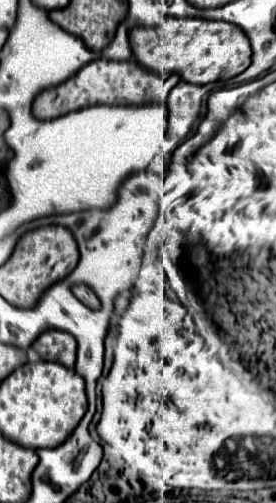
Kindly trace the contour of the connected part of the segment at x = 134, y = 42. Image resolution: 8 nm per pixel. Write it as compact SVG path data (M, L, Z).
M165 18L157 28L133 28L129 34L131 50L137 62L141 66L159 72L161 78L166 79L171 74L179 74L189 84L209 84L217 80L229 80L237 74L241 74L251 64L251 46L245 32L229 22L217 22L217 20L199 20L199 18Z

